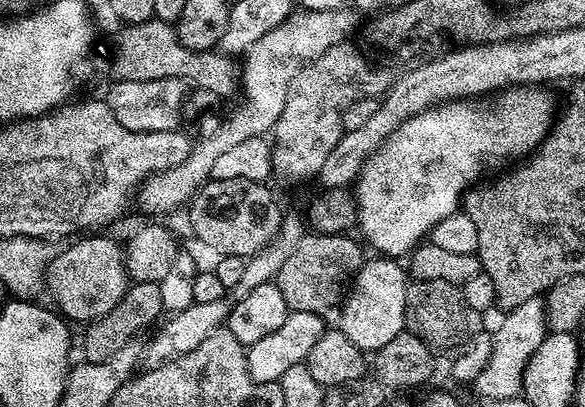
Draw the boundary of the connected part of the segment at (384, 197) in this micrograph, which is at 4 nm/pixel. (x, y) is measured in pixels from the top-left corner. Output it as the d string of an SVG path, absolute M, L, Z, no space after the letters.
M511 86L502 93L503 96L495 104L495 112L486 112L483 108L478 108L478 103L468 102L466 99L448 100L445 104L436 104L434 108L426 108L424 112L419 112L415 116L401 122L401 126L397 126L397 130L393 130L393 134L389 134L383 139L382 144L371 156L364 161L353 185L353 197L355 202L355 210L357 213L357 228L363 231L362 239L372 244L376 248L376 253L382 254L387 258L403 258L412 250L419 247L421 241L432 230L433 226L437 226L437 222L441 222L441 218L449 218L449 214L460 211L461 201L468 188L476 183L475 176L479 176L486 170L490 164L498 162L502 156L523 156L535 151L539 147L539 143L545 139L547 133L551 131L553 121L557 116L557 104L551 101L551 96L547 92L538 92L540 89L535 86Z

